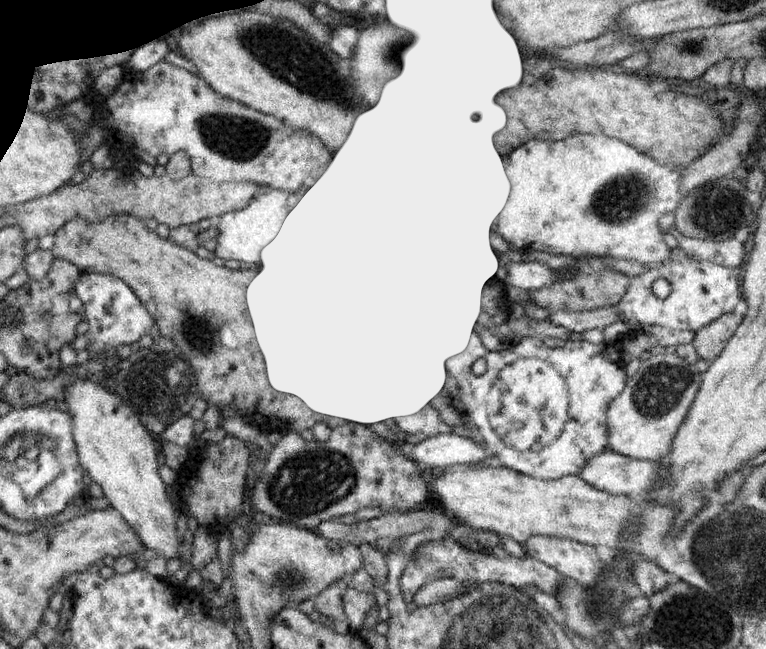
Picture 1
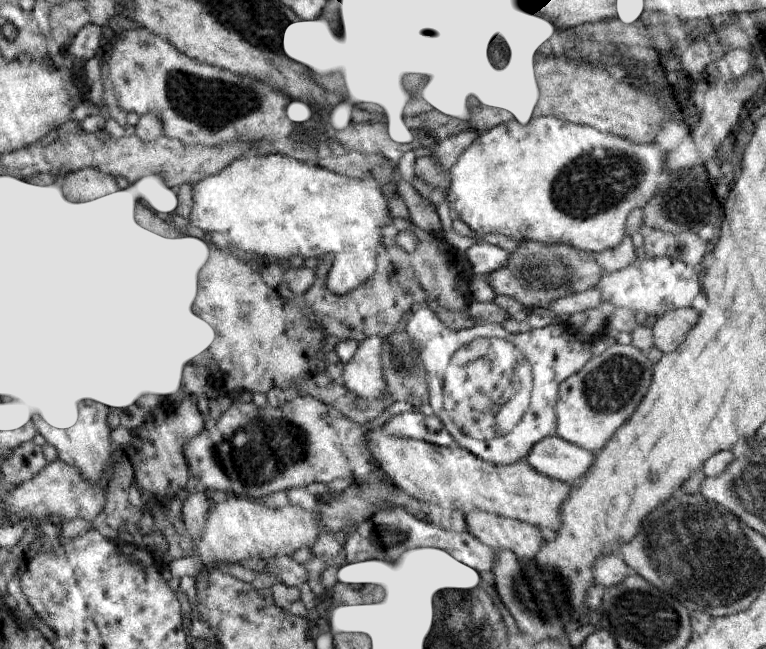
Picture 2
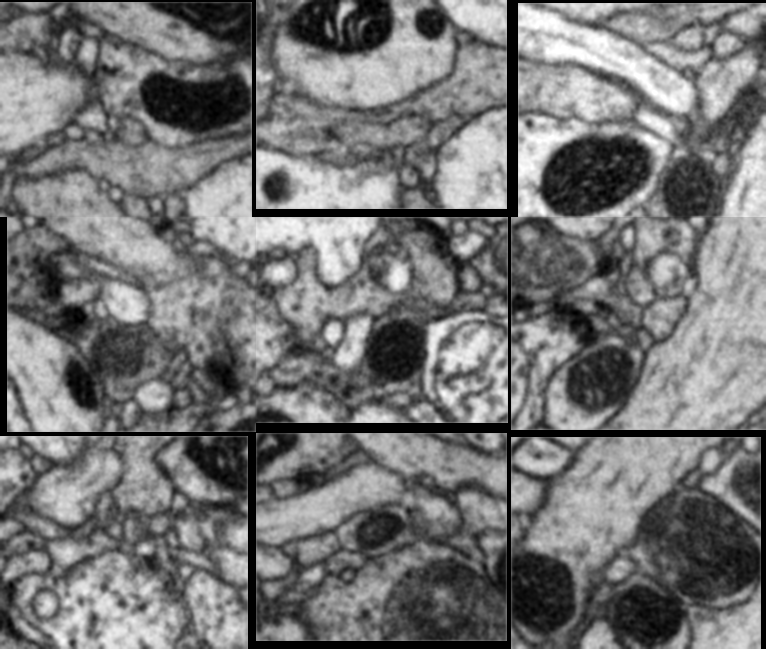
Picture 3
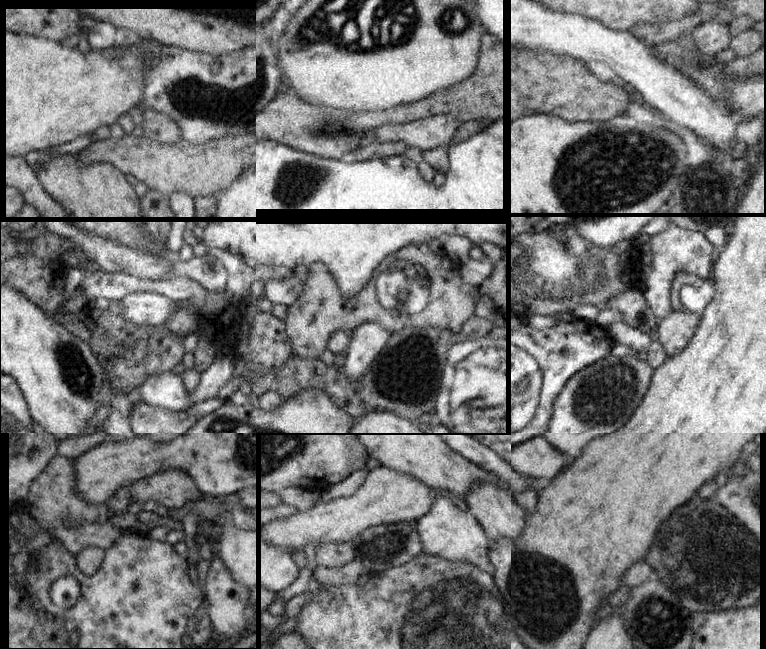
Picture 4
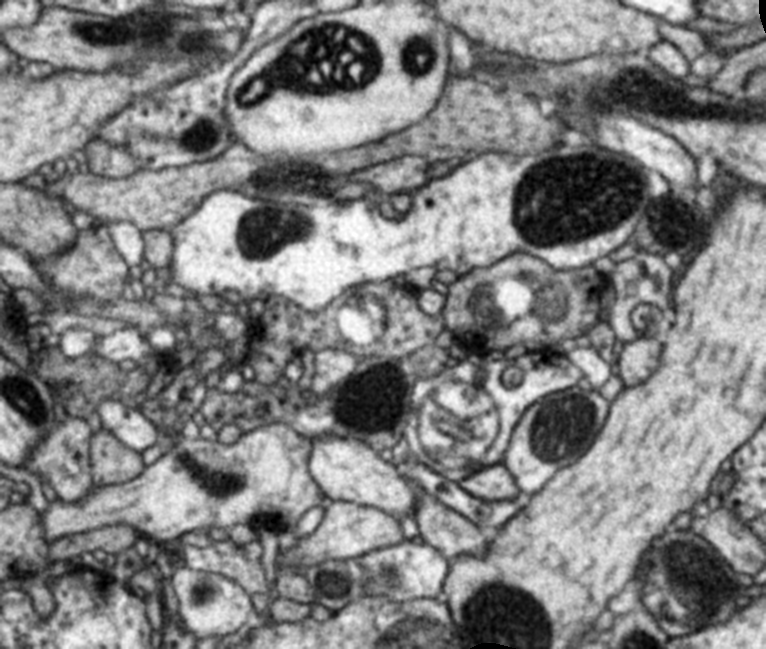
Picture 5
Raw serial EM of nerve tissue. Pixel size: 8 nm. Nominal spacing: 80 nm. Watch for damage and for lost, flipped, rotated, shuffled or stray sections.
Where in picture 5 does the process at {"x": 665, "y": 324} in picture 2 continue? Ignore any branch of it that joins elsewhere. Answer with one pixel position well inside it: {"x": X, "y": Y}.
{"x": 639, "y": 358}

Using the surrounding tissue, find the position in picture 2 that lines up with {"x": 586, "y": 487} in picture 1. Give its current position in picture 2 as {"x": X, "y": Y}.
{"x": 536, "y": 472}

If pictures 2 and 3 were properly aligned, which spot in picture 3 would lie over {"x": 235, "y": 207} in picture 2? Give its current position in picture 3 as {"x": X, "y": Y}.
{"x": 216, "y": 212}

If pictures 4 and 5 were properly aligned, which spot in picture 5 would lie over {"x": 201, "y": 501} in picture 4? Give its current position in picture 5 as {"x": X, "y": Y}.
{"x": 155, "y": 546}

